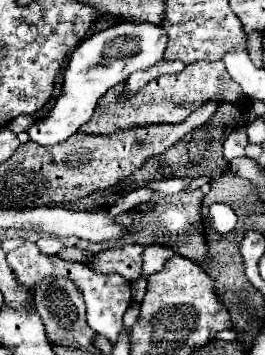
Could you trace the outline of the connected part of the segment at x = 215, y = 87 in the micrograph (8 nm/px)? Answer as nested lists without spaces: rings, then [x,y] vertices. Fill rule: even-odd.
[[[196,62],[196,64],[188,64],[180,74],[164,74],[148,82],[134,94],[126,94],[126,82],[122,82],[116,88],[108,90],[104,98],[100,98],[100,102],[96,104],[94,116],[80,128],[80,132],[110,134],[110,132],[126,130],[132,126],[178,124],[178,122],[184,122],[200,106],[214,100],[218,94],[222,94],[224,102],[230,102],[230,104],[238,104],[240,100],[244,100],[246,96],[242,94],[240,84],[234,80],[228,80],[226,90],[222,90],[222,74],[224,74],[224,62]]]

